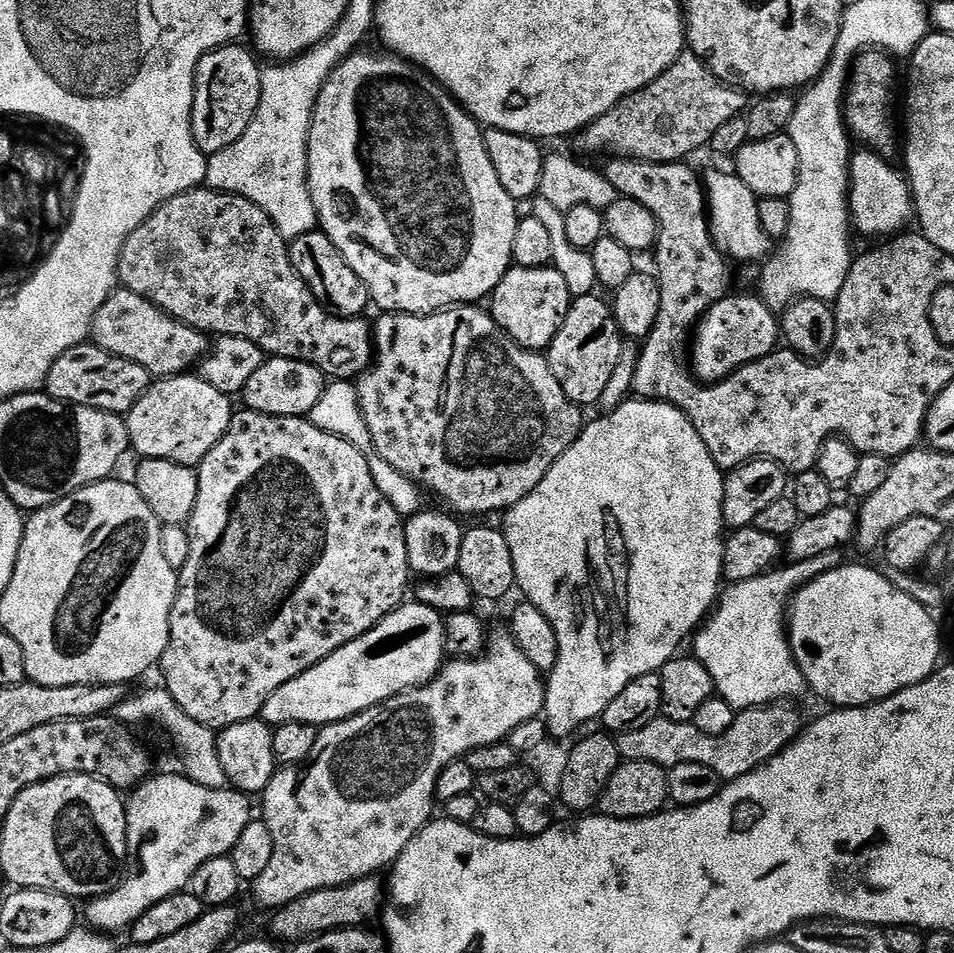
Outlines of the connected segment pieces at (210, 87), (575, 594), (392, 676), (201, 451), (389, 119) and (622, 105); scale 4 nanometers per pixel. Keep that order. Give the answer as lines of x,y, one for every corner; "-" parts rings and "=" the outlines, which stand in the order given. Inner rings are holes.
233,42
215,48
213,52
207,52
196,67
192,133
194,142
205,154
221,152
238,142
238,138
246,134
246,126
250,126
260,105
261,65
256,65
257,57
251,51
248,53
240,46
=
629,398
624,401
612,412
601,415
601,420
585,423
583,432
580,433
575,442
558,458
558,462
554,462
554,466
550,466
550,470
546,474
546,478
542,478
542,482
538,482
538,486
534,486
534,490
530,490
530,494
526,494
526,498
518,501
513,508
507,509
503,513
502,531
506,542
510,546
510,554
514,558
514,574
516,575
516,588
524,591
523,599
529,604
538,606
538,610
542,610
544,617
550,622
550,626
554,630
554,634
558,638
558,658
556,665
552,667
551,672
546,676
546,687
544,689
544,710
542,719
548,727
549,737
568,736
571,732
579,730
583,724
588,724
592,719
603,717
606,706
610,706
610,702
614,702
614,698
618,698
618,694
622,694
622,690
626,690
626,686
630,686
630,682
634,682
634,678
642,678
643,676
651,676
659,673
664,667
667,660
673,659
677,655
676,652
680,648
680,643
684,639
691,637
705,623
706,617
713,611
714,605
717,603
718,597
722,592
722,577
724,574
724,542
726,539
726,525
724,522
724,477
725,473
714,462
714,458
710,454
710,450
706,450
706,442
702,442
702,438
698,438
698,430
694,430
694,426
686,418
686,414
682,409
676,408
672,404
663,404
661,400
641,400
639,398
=
401,604
366,634
334,650
334,654
298,674
298,678
286,682
286,686
278,686
278,690
266,698
259,719
271,726
286,722
337,724
411,688
430,683
446,663
444,621
441,613
425,604
=
185,374
183,376
170,376
167,378
160,378
155,381
149,387
148,391
142,394
142,398
137,402
132,409
126,413
126,423
128,425
128,443
131,451
137,452
137,457
146,460
169,460
170,462
178,462
179,464
187,464
189,466
199,466
204,459
206,454
210,454
210,450
214,450
214,446
218,446
218,442
226,434
226,430
230,426
234,415
234,403
233,397
227,396
222,390
214,390
214,386
210,386
210,382
203,380
198,374
=
364,51
353,52
328,75
328,81
322,86
314,106
312,125
308,131
308,189
316,207
319,227
330,238
330,242
338,246
350,270
354,270
354,274
362,278
369,301
375,307
377,304
381,308
381,313
406,312
409,316
426,316
429,312
438,312
453,306
475,305
483,296
484,299
491,297
498,282
502,282
504,277
504,259
507,261
510,256
510,240
506,233
510,234
515,230
518,219
517,213
507,212
504,208
513,207
513,198
506,194
506,186
498,182
494,162
490,162
490,154
486,154
486,142
481,125
476,123
474,117
468,115
468,111
433,76
398,55
385,54
383,51
-
440,208
449,208
448,220
-
467,208
484,209
479,216
476,212
467,212
=
685,50
654,82
622,97
609,112
581,128
576,148
588,156
674,164
699,148
707,149
715,131
745,111
743,95
739,87
720,80
704,61

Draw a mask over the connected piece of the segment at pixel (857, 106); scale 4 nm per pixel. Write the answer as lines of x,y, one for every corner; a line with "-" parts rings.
865,50
853,59
848,86
844,97
844,122
850,133
851,139
865,149
888,158
891,157
892,147
898,144
898,128
892,125
892,87
896,84
896,68
893,57
887,52
879,50

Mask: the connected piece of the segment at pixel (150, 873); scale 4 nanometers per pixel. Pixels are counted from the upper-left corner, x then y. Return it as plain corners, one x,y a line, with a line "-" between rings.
177,774
177,776
156,776
153,775
151,778
144,781
143,784
136,785
135,788
131,789
130,795
127,797
124,813
126,814
126,830
128,831
128,855
126,857
126,865
128,864
128,873
124,876
124,881
117,883
115,887
104,893
102,896
98,896
87,901
88,904
85,908
82,908
82,916
86,921
87,927
93,929
98,933
113,934
112,932
122,933
132,927
138,917
146,910
150,910
158,902
162,902
163,899
170,898
178,892
183,892
189,887
189,880
192,875
198,870
203,863
207,862
208,859
218,859
220,857
227,857
231,853
232,848
238,842
238,838
242,834
242,830
246,830
246,826
253,819
254,813
248,809
249,797
243,792
235,791
231,787
227,788
207,788
206,786
198,786
193,780
188,779
183,774

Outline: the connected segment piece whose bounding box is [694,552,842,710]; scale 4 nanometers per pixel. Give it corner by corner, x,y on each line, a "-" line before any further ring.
840,552
818,554
818,558
797,564
788,562
785,568
777,566
761,576
741,584
728,584
723,589
723,599
694,636
695,659
710,674
719,699
725,700
731,708
743,710
777,702
796,702
806,692
804,675
788,645
786,613
792,597
802,585
809,584
830,568
839,568
841,563

